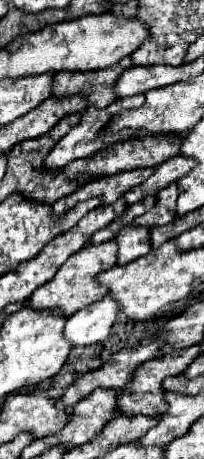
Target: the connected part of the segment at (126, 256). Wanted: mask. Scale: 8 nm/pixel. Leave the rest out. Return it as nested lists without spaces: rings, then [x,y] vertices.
[[[127,225],[115,237],[115,243],[119,247],[117,265],[121,265],[121,267],[151,251],[151,247],[149,247],[149,229],[147,227],[131,227],[131,225]]]

